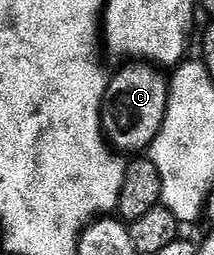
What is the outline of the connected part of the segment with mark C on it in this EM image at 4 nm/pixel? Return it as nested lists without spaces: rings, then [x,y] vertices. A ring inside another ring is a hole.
[[[130,63],[126,69],[120,69],[111,74],[108,86],[104,92],[104,102],[100,108],[100,127],[111,148],[121,154],[140,155],[151,150],[154,139],[166,119],[168,106],[168,77],[160,74],[157,68],[148,63]]]

